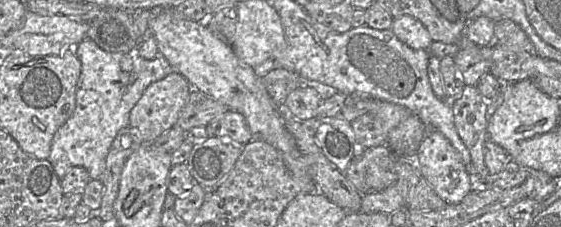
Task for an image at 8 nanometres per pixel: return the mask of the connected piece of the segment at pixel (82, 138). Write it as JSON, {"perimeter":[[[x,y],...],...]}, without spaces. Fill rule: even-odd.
{"perimeter":[[[84,39],[74,47],[81,62],[81,74],[76,87],[76,107],[72,116],[54,134],[48,161],[60,182],[73,167],[84,167],[90,178],[101,180],[106,158],[118,132],[129,126],[131,110],[149,85],[137,78],[129,84],[130,73],[120,68],[121,53],[102,50],[94,41]]]}

